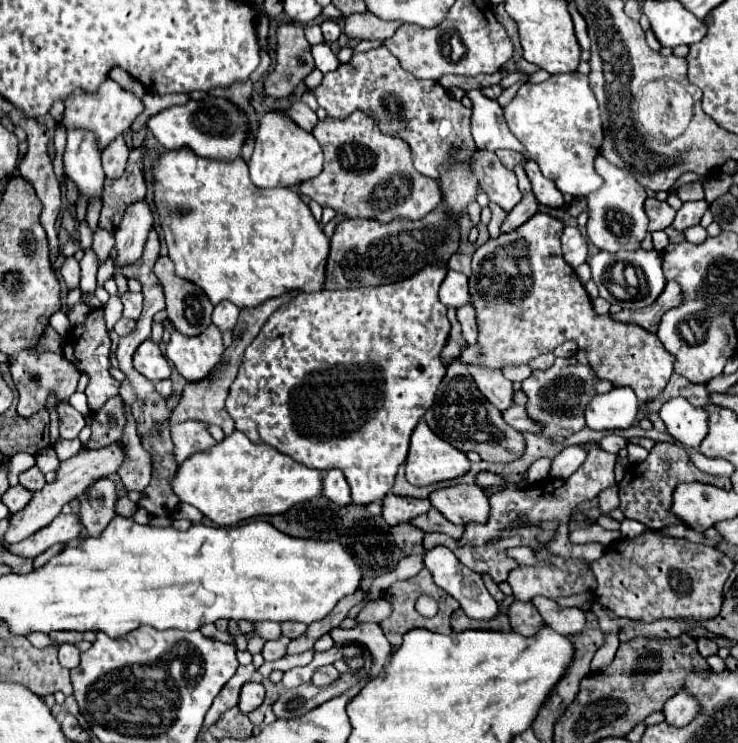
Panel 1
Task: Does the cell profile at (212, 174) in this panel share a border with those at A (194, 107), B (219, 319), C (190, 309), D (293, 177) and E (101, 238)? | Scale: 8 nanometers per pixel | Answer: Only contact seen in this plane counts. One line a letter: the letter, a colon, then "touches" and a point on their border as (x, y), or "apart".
A: touches (201, 155)
B: touches (229, 302)
C: touches (189, 280)
D: touches (261, 187)
E: apart

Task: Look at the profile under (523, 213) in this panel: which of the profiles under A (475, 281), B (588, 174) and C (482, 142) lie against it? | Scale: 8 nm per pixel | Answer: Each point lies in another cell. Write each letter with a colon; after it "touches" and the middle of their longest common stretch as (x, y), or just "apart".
A: touches (520, 225)
B: apart
C: apart

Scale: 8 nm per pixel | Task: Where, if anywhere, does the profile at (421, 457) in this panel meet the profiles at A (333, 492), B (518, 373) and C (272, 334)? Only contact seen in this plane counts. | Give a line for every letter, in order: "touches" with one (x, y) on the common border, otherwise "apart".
A: apart
B: apart
C: touches (410, 438)

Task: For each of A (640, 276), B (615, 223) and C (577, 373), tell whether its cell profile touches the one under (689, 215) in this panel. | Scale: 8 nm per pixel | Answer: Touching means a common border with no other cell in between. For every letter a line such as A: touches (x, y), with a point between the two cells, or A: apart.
A: apart
B: apart
C: apart

